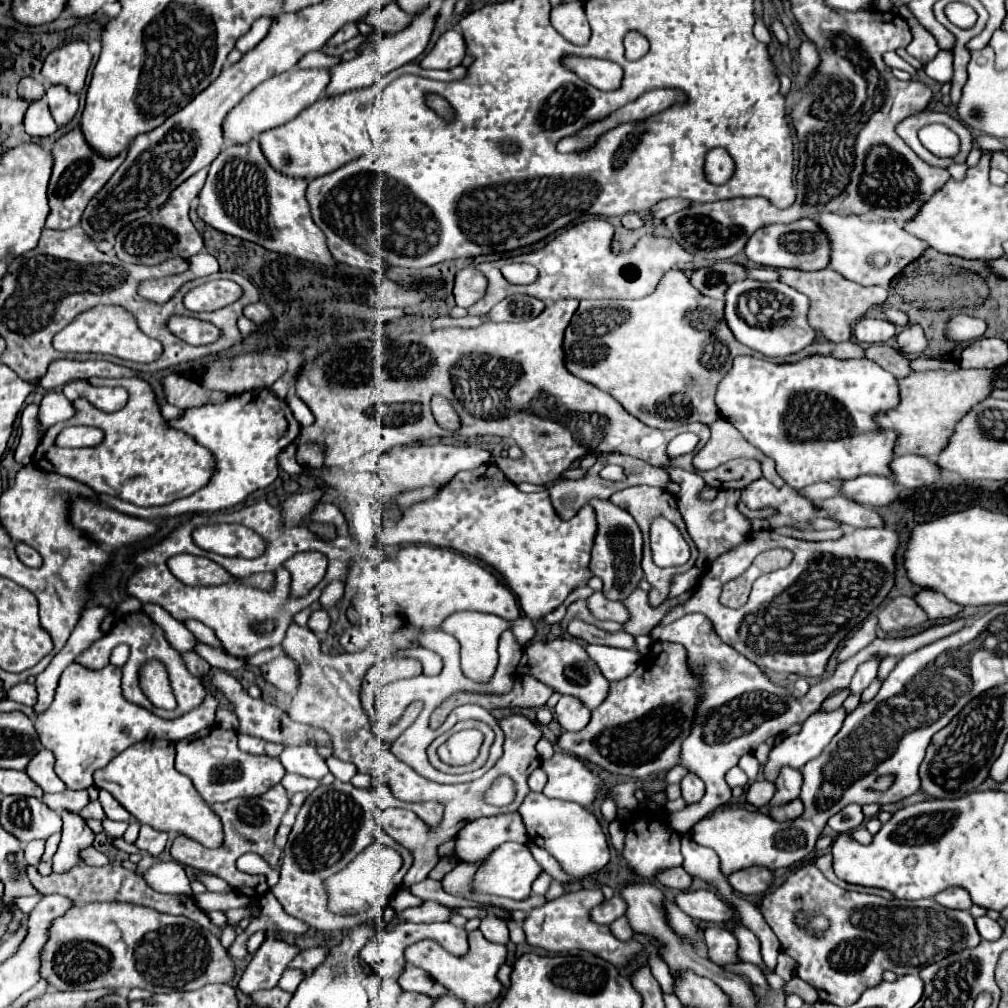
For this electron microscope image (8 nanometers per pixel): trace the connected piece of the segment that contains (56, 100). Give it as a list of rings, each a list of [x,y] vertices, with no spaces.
[[[50,86],[46,90],[44,98],[46,98],[50,112],[58,126],[66,126],[78,112],[78,104],[80,104],[78,94],[68,92],[68,88],[64,88],[64,86]]]

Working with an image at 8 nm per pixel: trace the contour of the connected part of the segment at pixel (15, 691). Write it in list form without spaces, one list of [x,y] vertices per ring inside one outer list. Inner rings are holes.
[[[22,682],[22,684],[14,686],[6,694],[6,698],[14,700],[18,704],[24,704],[24,706],[34,706],[36,704],[36,696],[38,696],[38,692],[36,692],[34,684],[28,684],[28,682]]]

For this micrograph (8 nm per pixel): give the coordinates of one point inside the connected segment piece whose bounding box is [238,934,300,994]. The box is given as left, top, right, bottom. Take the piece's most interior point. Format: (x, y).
(267, 965)

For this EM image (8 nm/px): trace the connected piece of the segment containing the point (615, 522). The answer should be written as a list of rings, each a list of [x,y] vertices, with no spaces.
[[[592,498],[588,504],[594,508],[596,522],[598,522],[590,568],[598,578],[602,578],[602,582],[604,582],[602,594],[606,598],[624,600],[628,596],[628,592],[632,592],[644,576],[642,568],[640,568],[640,560],[642,560],[642,534],[640,534],[640,528],[628,512],[624,512],[620,506],[614,506],[610,500]]]

